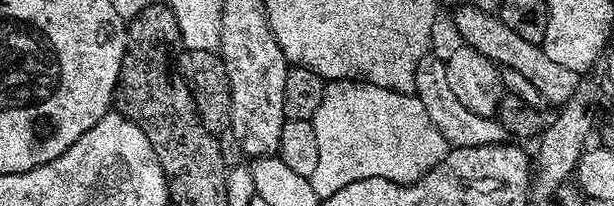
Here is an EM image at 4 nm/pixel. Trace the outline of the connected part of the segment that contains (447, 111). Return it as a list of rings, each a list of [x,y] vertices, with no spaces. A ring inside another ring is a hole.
[[[435,57],[423,58],[421,64],[417,66],[413,93],[421,100],[421,104],[425,104],[425,112],[429,112],[429,120],[433,120],[437,132],[445,136],[448,147],[477,148],[506,143],[509,135],[505,132],[505,128],[501,128],[498,118],[477,116],[477,112],[469,112],[469,108],[465,108],[465,104],[457,100],[457,95],[449,85],[446,61],[442,57]]]

